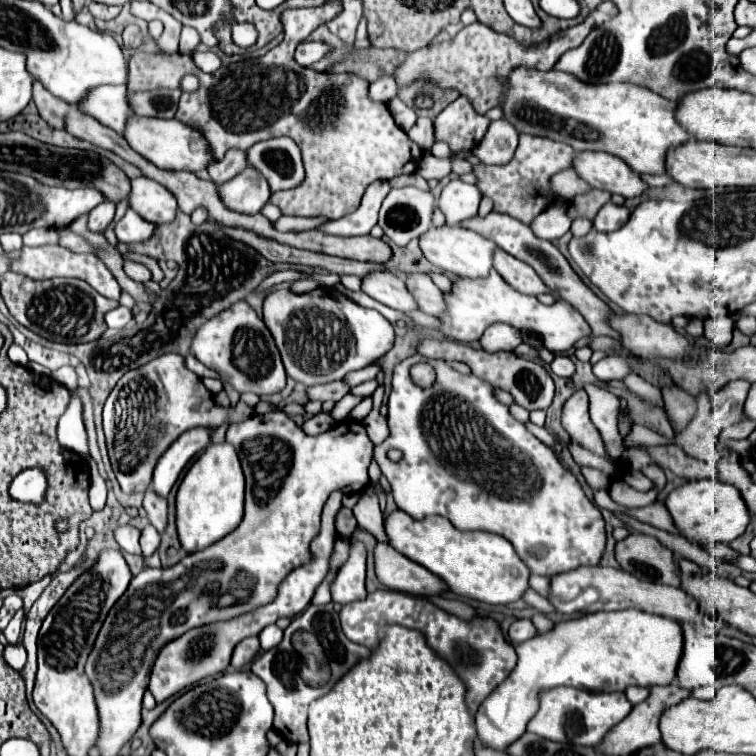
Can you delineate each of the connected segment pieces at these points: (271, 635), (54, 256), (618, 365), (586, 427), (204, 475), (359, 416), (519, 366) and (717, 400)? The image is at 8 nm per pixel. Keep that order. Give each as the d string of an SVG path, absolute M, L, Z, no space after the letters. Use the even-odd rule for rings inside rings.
M270 624L270 626L266 626L266 628L260 632L262 650L270 650L270 648L278 646L280 640L282 640L282 630L280 630L276 624Z
M24 246L20 258L10 262L10 270L16 274L22 274L26 278L32 278L32 280L46 280L46 278L54 278L54 276L80 278L80 280L86 280L96 292L100 292L102 296L106 296L110 300L120 300L120 294L122 294L122 288L116 282L116 278L112 276L112 272L94 254L76 254L62 246L38 246L38 248Z
M606 356L594 366L594 374L602 382L612 382L612 380L622 380L630 374L630 366L624 358L618 356Z
M576 390L562 408L562 428L568 432L570 440L596 456L612 460L606 452L604 440L598 428L592 424L588 416L588 394L584 390Z
M228 442L208 446L188 468L176 494L176 530L182 548L198 552L238 528L244 516L244 474L234 446Z
M366 398L366 400L362 400L350 414L348 414L348 418L352 418L352 420L358 420L358 422L362 422L368 414L370 414L370 410L372 410L372 400L370 398Z
M432 336L420 342L418 352L422 356L426 356L426 358L458 360L458 362L468 364L472 368L472 374L474 376L478 376L480 380L492 384L494 388L502 388L502 390L510 392L512 398L514 398L514 402L520 404L522 408L526 408L528 412L532 412L532 410L546 410L546 406L552 404L552 398L554 398L554 382L552 382L550 374L538 362L520 358L514 352L494 352L494 354L488 354L482 348L472 348L468 344L458 344L454 340L432 338Z
M732 380L724 388L720 388L712 394L712 404L714 404L712 426L714 428L722 430L730 424L746 420L746 416L742 414L742 406L748 396L748 390L750 390L750 382Z

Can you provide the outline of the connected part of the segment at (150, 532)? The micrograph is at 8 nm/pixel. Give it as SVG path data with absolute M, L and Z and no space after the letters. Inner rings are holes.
M146 526L142 530L142 538L140 538L140 548L142 548L142 558L152 556L160 546L160 534L154 530L154 526Z

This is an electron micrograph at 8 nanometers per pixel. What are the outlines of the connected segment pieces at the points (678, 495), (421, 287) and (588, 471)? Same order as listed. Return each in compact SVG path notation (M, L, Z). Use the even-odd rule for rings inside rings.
M710 478L692 480L672 490L666 498L666 508L678 532L688 542L694 542L704 548L710 548L714 544L730 544L732 540L744 534L750 522L750 514L746 510L740 492L732 484L724 484L720 480L710 480Z
M408 274L406 286L408 286L410 294L414 296L418 310L438 316L438 314L442 314L442 308L446 308L442 290L430 280L428 274Z
M582 466L582 474L588 482L588 486L592 490L606 490L610 484L612 484L612 478L610 474L602 472L602 470L596 470L596 468L588 468L588 466Z

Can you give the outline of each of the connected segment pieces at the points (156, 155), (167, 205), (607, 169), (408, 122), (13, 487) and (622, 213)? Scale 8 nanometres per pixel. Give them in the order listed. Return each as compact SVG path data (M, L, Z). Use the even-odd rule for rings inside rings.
M130 114L126 120L126 130L122 134L132 150L142 154L146 160L156 164L164 170L188 170L196 172L202 168L208 168L212 164L210 150L206 140L198 134L198 130L178 122L178 120L160 120L160 118L146 118L138 114Z
M140 176L130 180L130 208L144 220L166 224L176 216L176 198L158 182Z
M576 152L572 168L592 188L600 188L610 194L634 198L646 190L646 184L626 166L626 162L606 152Z
M394 98L394 100L388 104L388 108L390 108L390 114L392 114L392 118L394 118L394 122L396 122L398 128L402 128L404 132L408 132L408 130L414 126L414 122L416 122L416 112L410 110L400 98Z
M38 468L22 470L10 484L10 496L18 502L42 502L42 494L47 488L46 474Z
M608 202L606 206L600 208L600 212L596 214L592 224L600 232L614 232L626 224L628 216L630 216L630 210L626 206L616 206L616 204Z

